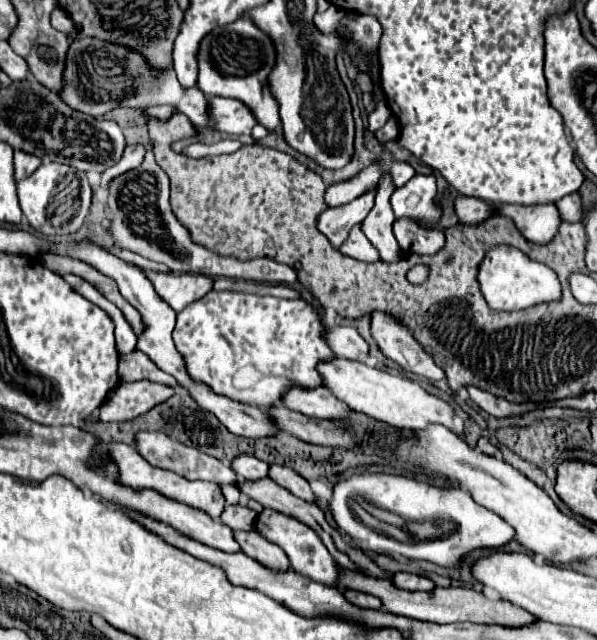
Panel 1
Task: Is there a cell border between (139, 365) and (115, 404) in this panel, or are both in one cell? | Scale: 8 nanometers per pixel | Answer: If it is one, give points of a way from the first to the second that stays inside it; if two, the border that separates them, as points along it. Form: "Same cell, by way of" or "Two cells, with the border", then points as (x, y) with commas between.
Two cells, with the border (120, 381), (134, 382), (148, 380), (154, 383), (161, 383), (162, 385), (167, 385), (177, 389)

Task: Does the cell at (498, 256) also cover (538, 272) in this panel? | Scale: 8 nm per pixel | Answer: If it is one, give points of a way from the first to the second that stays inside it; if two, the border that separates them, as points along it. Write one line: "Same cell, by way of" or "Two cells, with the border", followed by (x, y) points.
Same cell, by way of (518, 264)

